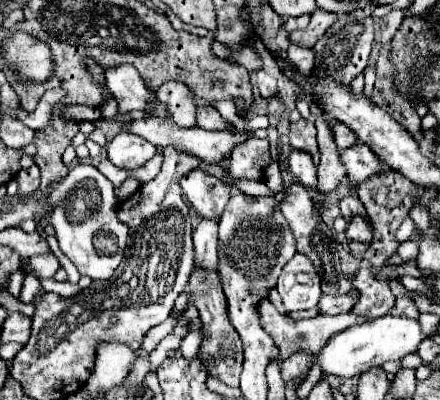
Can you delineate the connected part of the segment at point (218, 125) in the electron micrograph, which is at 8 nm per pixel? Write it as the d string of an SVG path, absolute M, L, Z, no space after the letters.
M197 107L197 127L207 131L237 131L233 125L229 125L215 109L199 109Z

